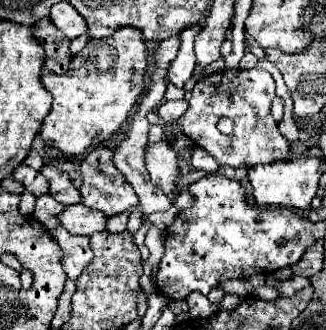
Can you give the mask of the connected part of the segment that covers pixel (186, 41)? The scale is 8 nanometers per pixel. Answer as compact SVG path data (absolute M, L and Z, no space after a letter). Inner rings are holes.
M200 25L186 27L180 33L182 45L180 45L178 57L172 61L172 65L168 69L168 79L176 87L184 87L184 83L192 77L192 71L196 67L196 55L194 55L194 39L196 39L196 33L200 33Z

